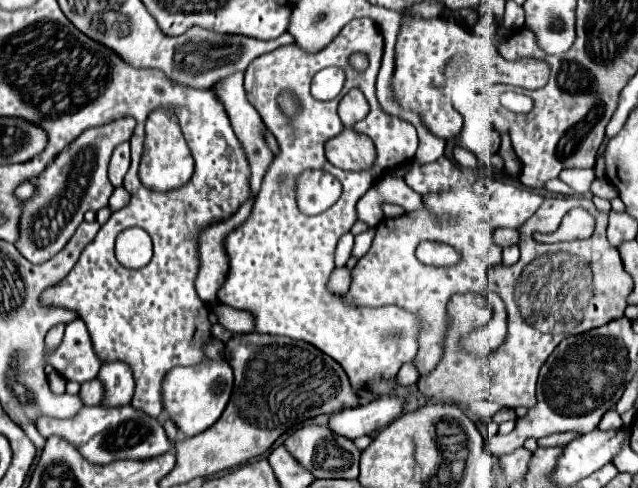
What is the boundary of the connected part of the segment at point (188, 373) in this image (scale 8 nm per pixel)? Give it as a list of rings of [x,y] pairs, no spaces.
[[[212,337],[204,346],[204,353],[209,357],[206,362],[188,368],[172,368],[172,372],[164,376],[164,412],[176,424],[176,428],[184,432],[184,436],[196,436],[210,428],[228,404],[234,376],[226,360],[218,360],[223,355],[225,357],[224,348],[224,343]]]

